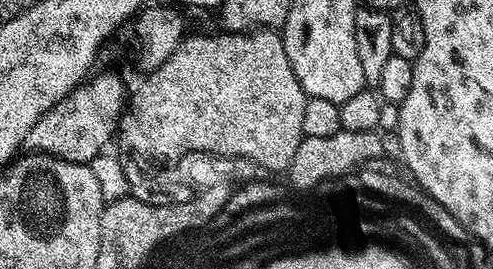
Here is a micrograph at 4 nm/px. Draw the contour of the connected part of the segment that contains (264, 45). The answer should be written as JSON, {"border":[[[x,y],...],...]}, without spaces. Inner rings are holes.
{"border":[[[262,28],[255,32],[225,32],[221,31],[220,36],[192,36],[189,35],[183,42],[176,47],[174,54],[162,62],[162,66],[151,69],[148,76],[136,88],[136,93],[131,93],[130,103],[125,107],[118,125],[118,144],[124,147],[122,159],[126,178],[128,183],[135,182],[136,189],[131,191],[131,195],[139,200],[144,196],[144,188],[148,188],[148,176],[156,176],[164,164],[172,164],[176,156],[182,158],[180,152],[187,154],[190,151],[210,152],[218,156],[241,156],[242,158],[252,159],[260,163],[262,167],[268,168],[269,173],[283,173],[290,166],[294,154],[298,154],[298,146],[304,140],[304,131],[302,130],[302,117],[306,115],[306,102],[308,97],[305,96],[298,78],[294,78],[294,70],[290,66],[290,58],[286,58],[286,46],[284,37],[279,31]]]}

